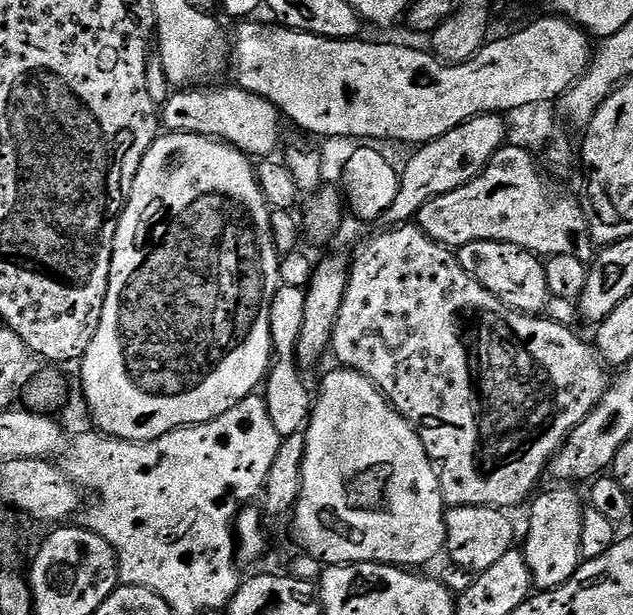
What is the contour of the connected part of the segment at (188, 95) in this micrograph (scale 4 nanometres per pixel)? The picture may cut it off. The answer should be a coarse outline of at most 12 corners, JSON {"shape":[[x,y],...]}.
{"shape":[[235,84],[180,88],[158,114],[174,134],[249,156],[280,142],[280,111]]}

